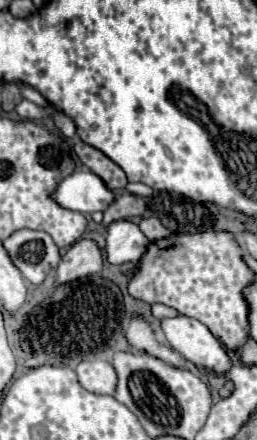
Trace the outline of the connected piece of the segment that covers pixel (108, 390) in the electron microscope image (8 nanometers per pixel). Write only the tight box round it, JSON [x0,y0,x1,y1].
[77,358,117,394]

